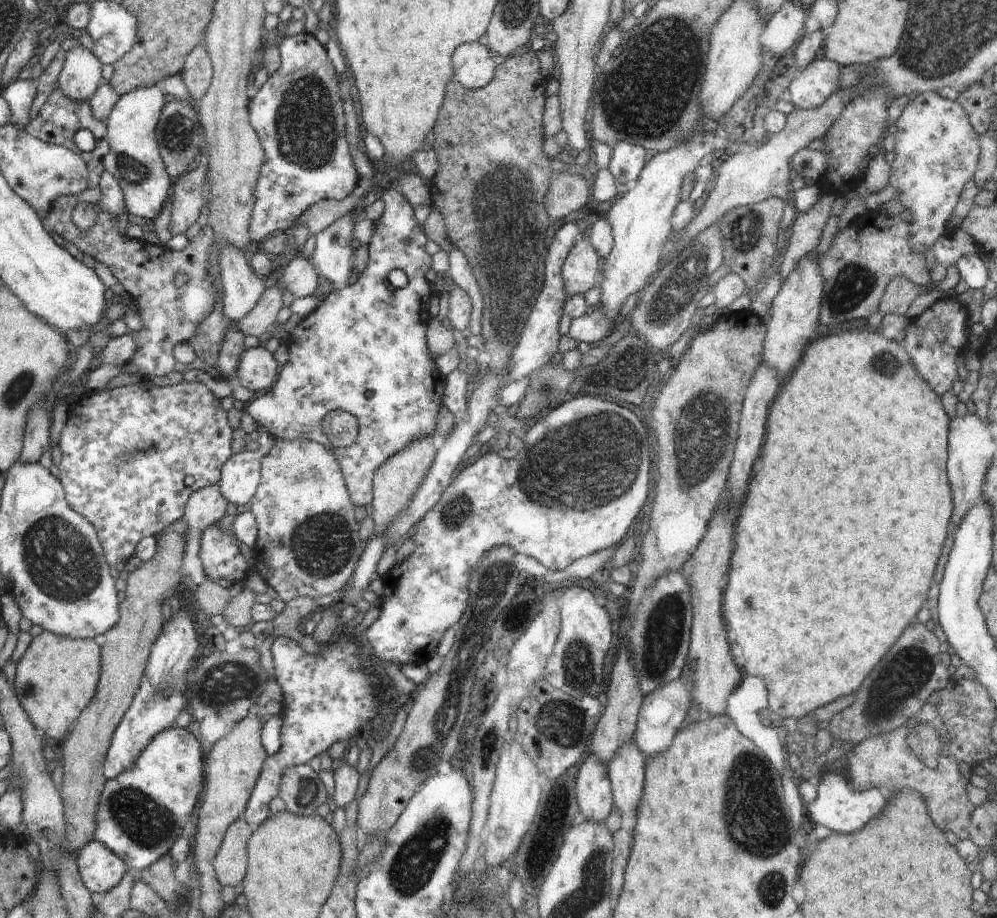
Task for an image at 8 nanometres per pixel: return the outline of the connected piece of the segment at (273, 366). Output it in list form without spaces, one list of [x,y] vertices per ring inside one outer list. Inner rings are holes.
[[[264,342],[257,347],[246,349],[241,354],[236,370],[237,381],[256,392],[268,391],[276,382],[280,366],[274,355],[264,347]]]

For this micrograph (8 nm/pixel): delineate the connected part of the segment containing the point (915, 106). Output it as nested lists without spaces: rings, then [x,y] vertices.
[[[938,91],[918,94],[914,100],[909,101],[895,124],[895,158],[891,164],[889,184],[899,190],[900,196],[895,197],[902,202],[905,209],[912,212],[913,219],[909,223],[910,246],[913,251],[924,254],[927,248],[932,247],[948,231],[948,222],[956,208],[962,187],[973,180],[981,151],[978,140],[980,134],[973,129],[963,106],[956,100],[942,97]]]

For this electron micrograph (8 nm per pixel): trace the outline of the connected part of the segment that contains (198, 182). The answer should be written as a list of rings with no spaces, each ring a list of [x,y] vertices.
[[[196,170],[186,172],[175,182],[171,195],[171,234],[185,234],[186,230],[200,218],[205,204],[204,172]]]

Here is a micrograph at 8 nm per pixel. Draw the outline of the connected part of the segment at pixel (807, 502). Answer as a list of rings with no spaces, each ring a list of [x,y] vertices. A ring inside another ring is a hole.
[[[853,329],[839,334],[832,334],[824,337],[816,337],[807,344],[808,348],[802,353],[800,364],[791,372],[790,376],[784,380],[779,386],[777,395],[773,400],[773,404],[768,409],[768,418],[766,423],[766,438],[764,438],[764,446],[760,449],[759,456],[755,460],[752,470],[752,476],[749,480],[749,488],[746,490],[746,496],[742,500],[742,504],[738,510],[739,515],[735,522],[734,530],[734,548],[730,559],[729,571],[727,574],[727,585],[723,590],[724,622],[728,622],[728,630],[732,630],[732,634],[736,638],[732,638],[740,648],[742,648],[742,656],[744,656],[744,671],[748,675],[754,675],[761,678],[766,685],[768,691],[769,708],[773,710],[782,719],[790,717],[793,719],[801,719],[810,716],[820,707],[826,706],[838,697],[854,693],[862,684],[862,681],[874,670],[874,667],[884,658],[887,650],[899,639],[903,630],[913,622],[915,622],[916,613],[926,605],[926,598],[930,585],[933,582],[934,570],[936,563],[941,554],[944,540],[948,537],[951,528],[951,516],[953,513],[952,491],[948,486],[948,478],[946,478],[946,466],[949,445],[949,424],[950,418],[943,409],[941,398],[931,389],[931,386],[920,376],[915,369],[915,364],[911,361],[909,354],[902,348],[900,342],[894,339],[887,339],[879,331],[868,332],[866,330],[860,332]]]

